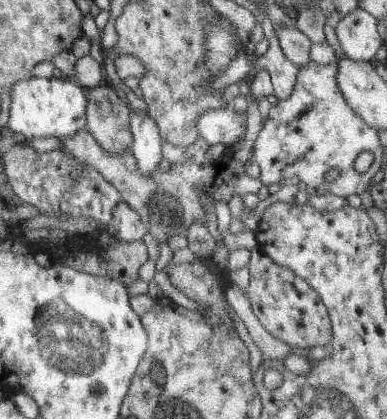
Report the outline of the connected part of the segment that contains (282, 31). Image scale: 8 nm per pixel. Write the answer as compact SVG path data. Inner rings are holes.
M279 25L276 30L279 43L284 55L294 65L302 66L311 62L310 50L311 39L304 34L298 27L289 28Z

